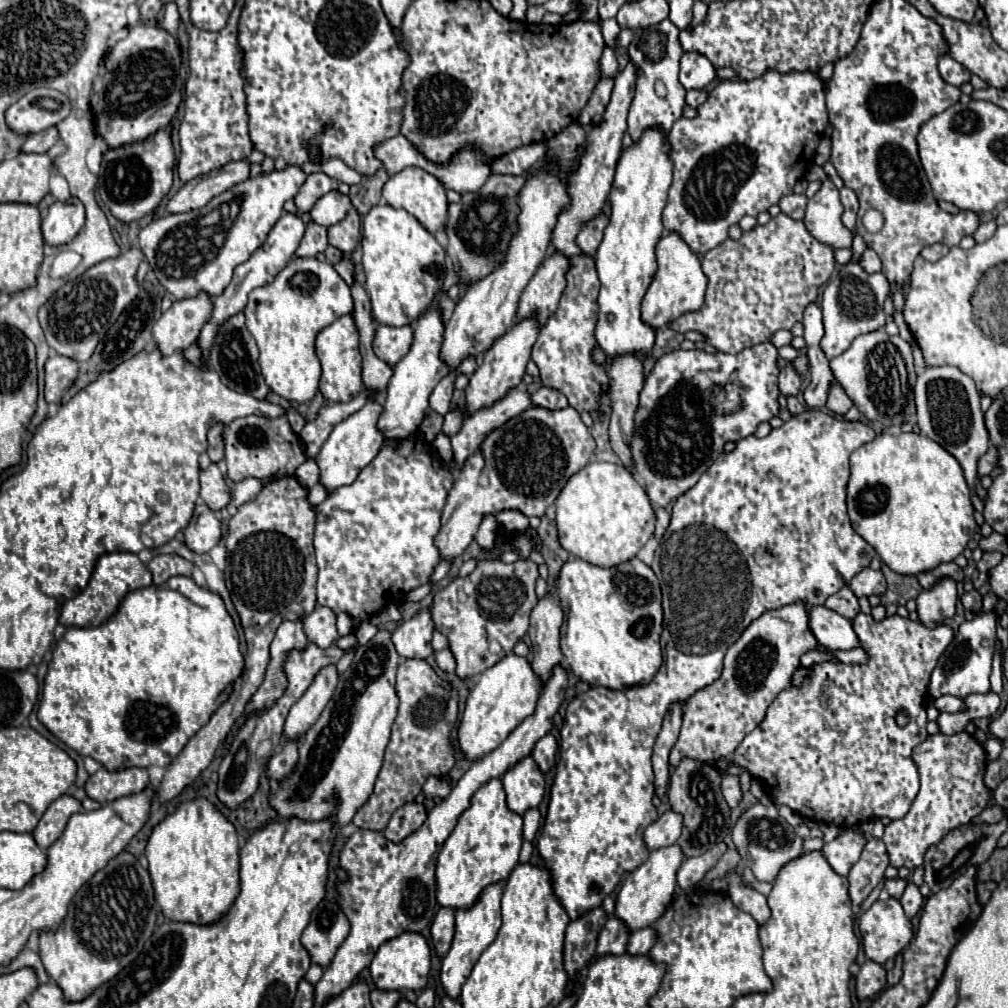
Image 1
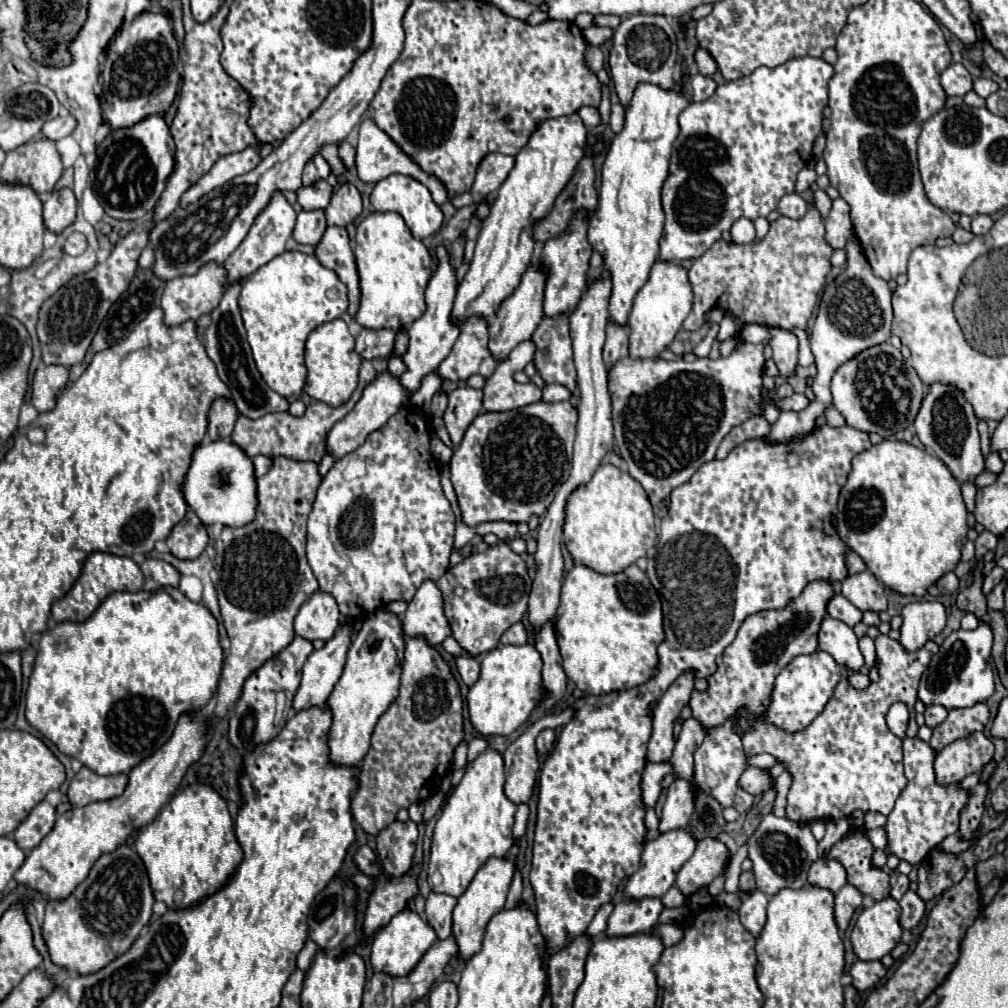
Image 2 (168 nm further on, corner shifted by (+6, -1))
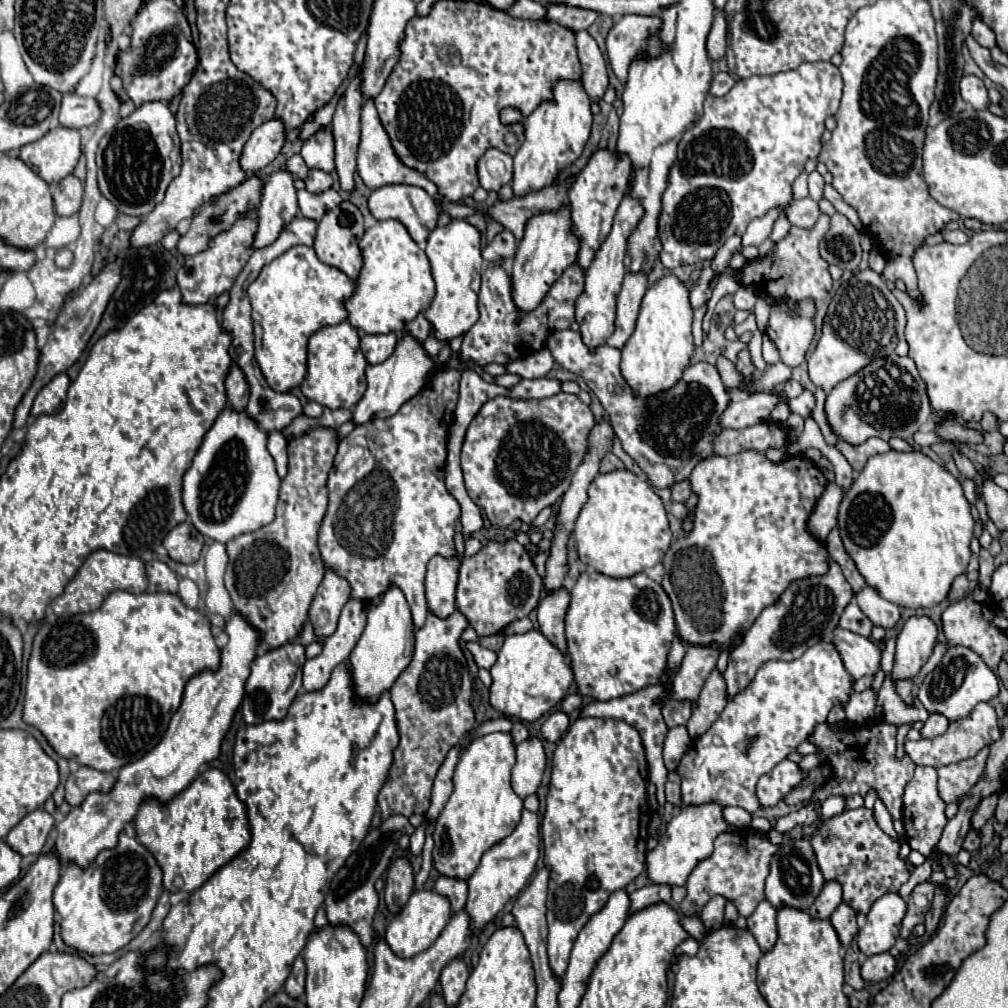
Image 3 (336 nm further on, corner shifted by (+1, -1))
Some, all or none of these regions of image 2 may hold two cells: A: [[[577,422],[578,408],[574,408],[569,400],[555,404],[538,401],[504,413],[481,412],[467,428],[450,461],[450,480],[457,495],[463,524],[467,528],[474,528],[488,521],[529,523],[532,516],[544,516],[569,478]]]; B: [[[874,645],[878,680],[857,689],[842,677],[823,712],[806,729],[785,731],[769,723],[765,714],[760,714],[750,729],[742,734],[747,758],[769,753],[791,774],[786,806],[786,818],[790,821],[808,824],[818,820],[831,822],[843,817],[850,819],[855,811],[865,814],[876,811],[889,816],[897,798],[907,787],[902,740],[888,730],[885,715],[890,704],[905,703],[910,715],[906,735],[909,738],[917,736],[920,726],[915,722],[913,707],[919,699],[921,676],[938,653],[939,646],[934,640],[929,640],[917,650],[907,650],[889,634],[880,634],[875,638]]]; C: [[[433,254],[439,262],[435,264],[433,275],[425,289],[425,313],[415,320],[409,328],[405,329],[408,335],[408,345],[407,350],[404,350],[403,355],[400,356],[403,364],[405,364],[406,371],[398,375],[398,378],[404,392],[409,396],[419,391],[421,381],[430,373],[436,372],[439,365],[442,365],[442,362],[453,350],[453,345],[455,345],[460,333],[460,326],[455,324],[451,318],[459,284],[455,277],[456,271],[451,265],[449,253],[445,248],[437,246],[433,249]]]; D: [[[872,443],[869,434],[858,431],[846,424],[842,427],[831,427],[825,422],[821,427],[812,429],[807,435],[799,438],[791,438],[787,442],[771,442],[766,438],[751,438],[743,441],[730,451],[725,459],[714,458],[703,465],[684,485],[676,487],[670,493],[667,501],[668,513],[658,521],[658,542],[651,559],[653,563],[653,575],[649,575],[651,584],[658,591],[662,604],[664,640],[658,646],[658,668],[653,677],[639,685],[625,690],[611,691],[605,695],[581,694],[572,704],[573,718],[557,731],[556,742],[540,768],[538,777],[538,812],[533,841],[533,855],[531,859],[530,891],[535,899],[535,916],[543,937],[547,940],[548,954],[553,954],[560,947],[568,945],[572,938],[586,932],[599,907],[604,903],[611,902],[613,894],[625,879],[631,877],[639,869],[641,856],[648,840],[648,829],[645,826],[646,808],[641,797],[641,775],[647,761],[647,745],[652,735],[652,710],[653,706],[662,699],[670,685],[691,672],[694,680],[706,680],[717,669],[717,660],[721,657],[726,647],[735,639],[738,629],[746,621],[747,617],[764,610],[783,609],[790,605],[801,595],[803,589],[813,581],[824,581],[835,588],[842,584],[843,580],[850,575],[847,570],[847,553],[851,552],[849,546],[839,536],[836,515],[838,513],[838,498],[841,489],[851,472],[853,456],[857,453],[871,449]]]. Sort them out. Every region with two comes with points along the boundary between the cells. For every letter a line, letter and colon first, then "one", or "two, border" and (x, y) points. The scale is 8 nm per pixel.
A: one
B: one
C: one
D: one

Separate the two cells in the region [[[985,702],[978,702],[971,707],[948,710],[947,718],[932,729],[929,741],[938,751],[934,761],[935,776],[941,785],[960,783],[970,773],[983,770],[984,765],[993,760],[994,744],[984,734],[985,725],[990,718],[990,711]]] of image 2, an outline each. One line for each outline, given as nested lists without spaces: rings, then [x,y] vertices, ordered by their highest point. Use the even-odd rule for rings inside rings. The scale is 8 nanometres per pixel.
[[[978,702],[971,707],[948,710],[947,718],[932,729],[929,741],[935,751],[941,751],[945,746],[967,737],[974,732],[983,732],[990,718],[990,711],[985,702]]]
[[[974,732],[949,743],[938,751],[934,761],[938,783],[960,783],[970,773],[983,770],[984,765],[993,760],[993,745],[983,732]]]

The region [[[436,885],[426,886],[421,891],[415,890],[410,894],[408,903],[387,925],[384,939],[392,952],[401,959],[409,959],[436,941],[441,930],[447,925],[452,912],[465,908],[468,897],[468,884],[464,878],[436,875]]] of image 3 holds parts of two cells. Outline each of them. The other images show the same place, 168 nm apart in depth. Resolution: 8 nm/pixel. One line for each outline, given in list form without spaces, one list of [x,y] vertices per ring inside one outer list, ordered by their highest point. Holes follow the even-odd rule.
[[[436,875],[436,885],[432,885],[432,890],[439,895],[444,895],[450,900],[452,911],[461,911],[465,908],[468,897],[468,884],[464,878],[448,877],[447,875]]]
[[[428,886],[421,891],[415,890],[410,894],[408,903],[387,925],[384,939],[397,957],[409,959],[428,949],[429,945],[436,941],[441,930],[447,925],[452,912],[448,897],[439,895]]]

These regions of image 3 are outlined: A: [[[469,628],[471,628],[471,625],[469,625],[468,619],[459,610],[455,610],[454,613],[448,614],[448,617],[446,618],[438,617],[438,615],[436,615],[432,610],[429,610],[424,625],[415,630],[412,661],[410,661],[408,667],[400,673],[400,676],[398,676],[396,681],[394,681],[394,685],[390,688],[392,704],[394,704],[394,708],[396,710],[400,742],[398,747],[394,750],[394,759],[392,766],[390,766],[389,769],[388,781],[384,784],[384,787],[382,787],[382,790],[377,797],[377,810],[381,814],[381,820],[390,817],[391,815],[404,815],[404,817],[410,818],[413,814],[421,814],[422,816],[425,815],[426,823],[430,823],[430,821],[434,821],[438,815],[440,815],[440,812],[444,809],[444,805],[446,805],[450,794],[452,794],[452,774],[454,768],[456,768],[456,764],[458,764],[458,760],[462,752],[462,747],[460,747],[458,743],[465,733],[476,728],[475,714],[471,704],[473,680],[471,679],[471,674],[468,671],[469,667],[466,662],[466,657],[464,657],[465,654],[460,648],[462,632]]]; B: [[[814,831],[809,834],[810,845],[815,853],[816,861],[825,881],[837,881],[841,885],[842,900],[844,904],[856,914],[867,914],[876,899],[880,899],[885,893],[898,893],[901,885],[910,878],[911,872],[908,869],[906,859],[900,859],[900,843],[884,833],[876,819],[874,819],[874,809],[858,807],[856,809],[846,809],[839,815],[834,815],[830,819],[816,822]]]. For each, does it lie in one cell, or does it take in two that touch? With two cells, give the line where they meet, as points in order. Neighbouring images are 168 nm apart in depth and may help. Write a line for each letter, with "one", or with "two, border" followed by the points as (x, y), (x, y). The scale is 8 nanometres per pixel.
A: two, border (457, 744), (447, 751), (445, 759), (435, 772), (429, 807), (425, 814)
B: one

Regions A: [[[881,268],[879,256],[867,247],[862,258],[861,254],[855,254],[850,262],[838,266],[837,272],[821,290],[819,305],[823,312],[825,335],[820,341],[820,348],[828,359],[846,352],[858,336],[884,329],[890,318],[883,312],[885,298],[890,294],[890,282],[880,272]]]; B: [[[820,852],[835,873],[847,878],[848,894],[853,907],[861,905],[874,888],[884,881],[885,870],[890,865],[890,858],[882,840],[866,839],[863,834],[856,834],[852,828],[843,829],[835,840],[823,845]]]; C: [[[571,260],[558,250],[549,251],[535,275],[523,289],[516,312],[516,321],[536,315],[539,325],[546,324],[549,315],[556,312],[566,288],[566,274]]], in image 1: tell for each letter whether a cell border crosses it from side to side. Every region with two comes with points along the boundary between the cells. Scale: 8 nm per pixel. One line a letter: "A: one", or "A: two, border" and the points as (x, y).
A: two, border (862, 258), (860, 264), (867, 272), (879, 272)
B: two, border (867, 839), (860, 856), (846, 876)
C: one

